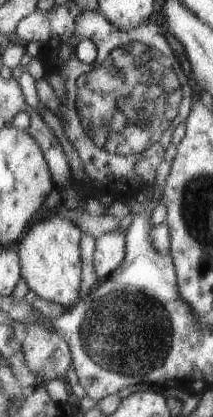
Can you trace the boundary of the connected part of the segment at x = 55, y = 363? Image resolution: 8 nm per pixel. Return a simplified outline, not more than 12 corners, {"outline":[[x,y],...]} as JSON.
{"outline":[[44,323],[27,324],[20,343],[42,386],[64,380],[66,342]]}

